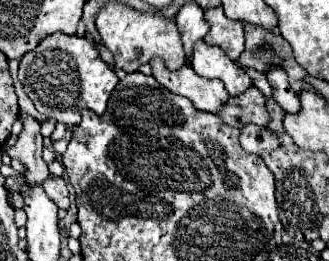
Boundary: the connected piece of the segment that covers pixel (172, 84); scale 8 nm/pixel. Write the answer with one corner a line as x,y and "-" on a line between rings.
151,58
149,64
159,84
163,84
173,94
189,98
197,110
215,114
217,108
221,108
221,104
225,104
229,98
221,80
201,78
189,64
181,66
179,70
169,70
161,58

